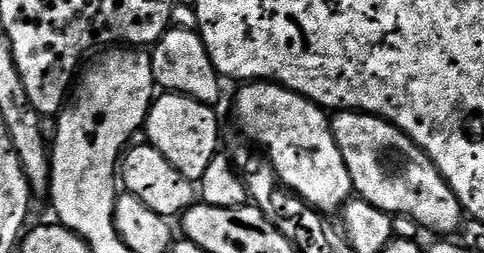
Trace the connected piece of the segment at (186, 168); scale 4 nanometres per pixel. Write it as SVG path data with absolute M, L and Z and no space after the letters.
M164 92L152 101L146 121L147 143L157 148L187 180L199 182L206 174L206 166L218 155L216 148L220 144L220 120L216 117L217 109L211 104L203 104L181 92Z

